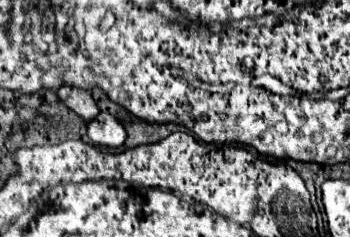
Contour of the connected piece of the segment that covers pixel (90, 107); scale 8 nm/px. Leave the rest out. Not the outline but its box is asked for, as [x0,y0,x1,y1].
[58,87,100,123]

